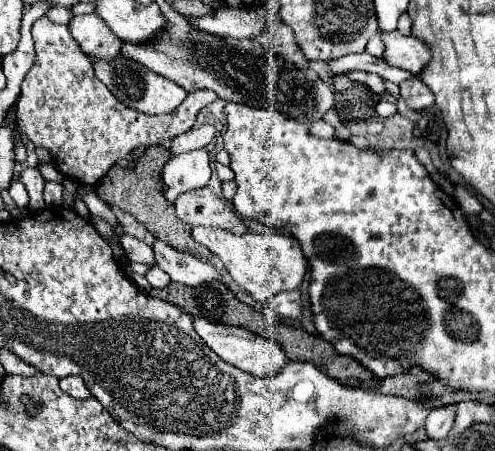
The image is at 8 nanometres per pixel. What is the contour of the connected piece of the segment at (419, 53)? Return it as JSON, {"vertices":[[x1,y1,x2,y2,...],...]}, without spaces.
{"vertices":[[393,31,393,33,381,33,381,39,385,43,383,59,391,67,417,75,431,59,431,51,423,45,423,41,411,35,405,37,399,31]]}

